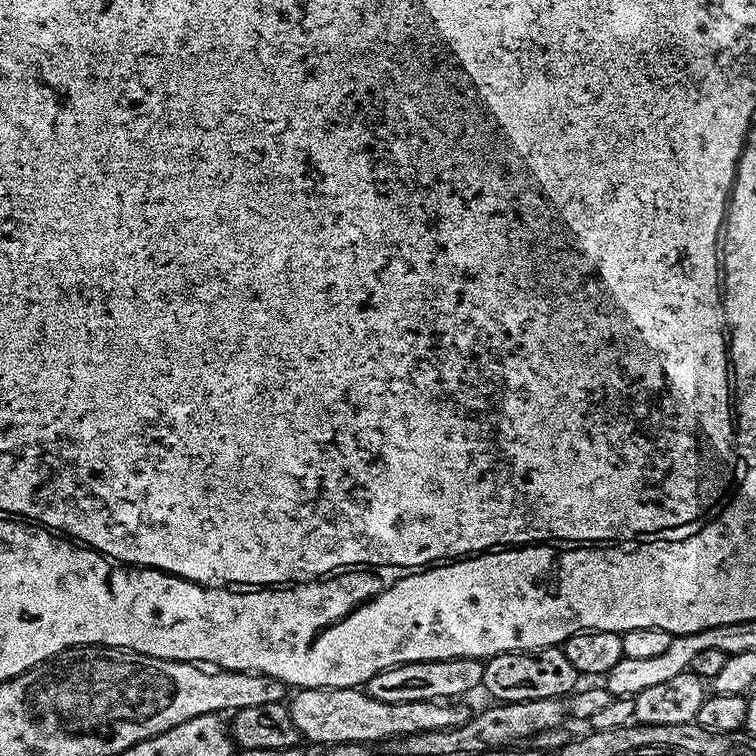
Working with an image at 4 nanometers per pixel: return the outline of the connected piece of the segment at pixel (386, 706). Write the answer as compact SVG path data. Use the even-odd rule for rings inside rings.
M303 688L289 701L291 718L301 737L319 746L336 743L361 742L379 744L383 740L425 730L450 729L462 725L472 715L463 703L423 700L422 702L388 703L370 698L360 688Z

